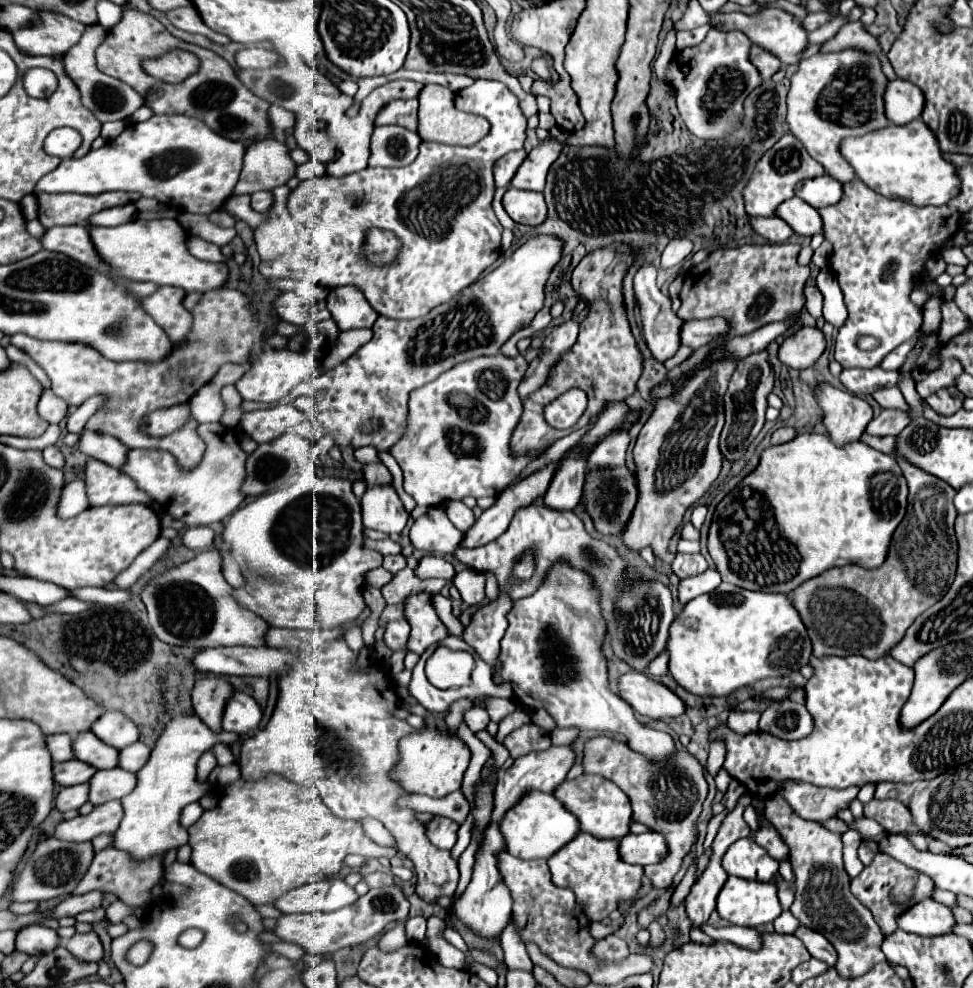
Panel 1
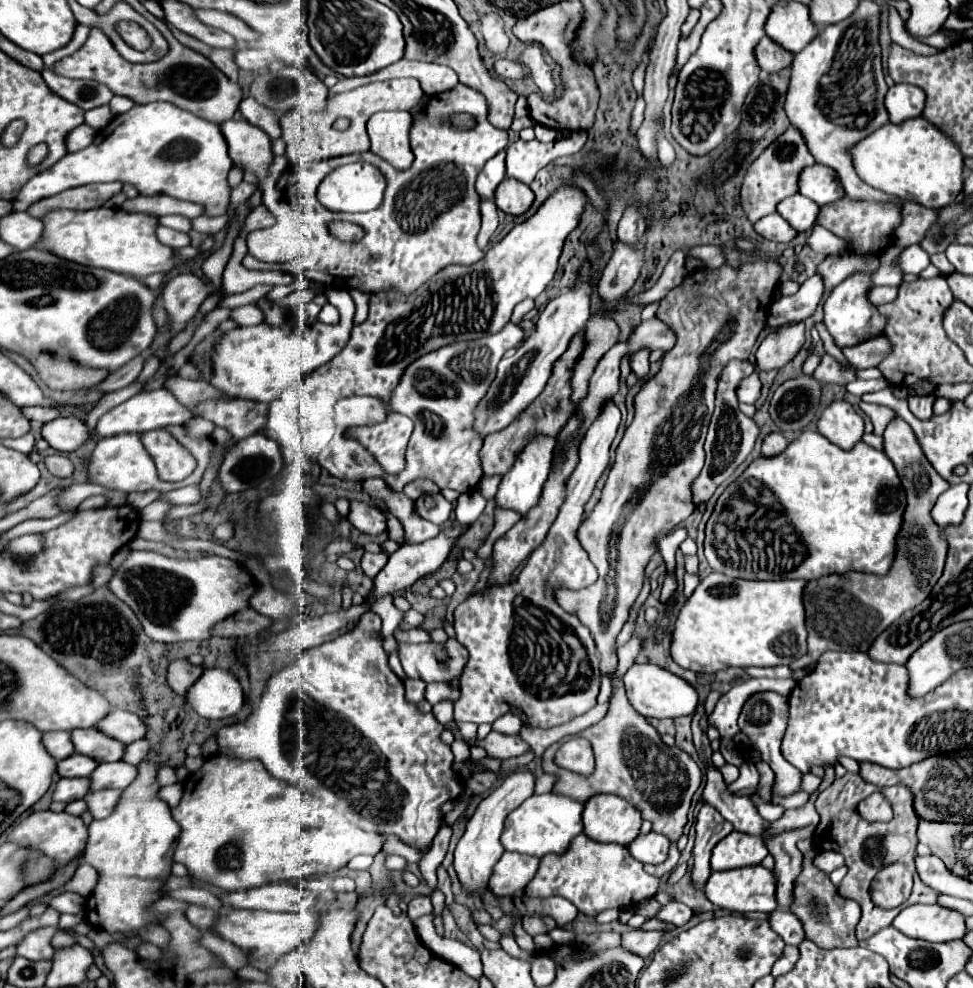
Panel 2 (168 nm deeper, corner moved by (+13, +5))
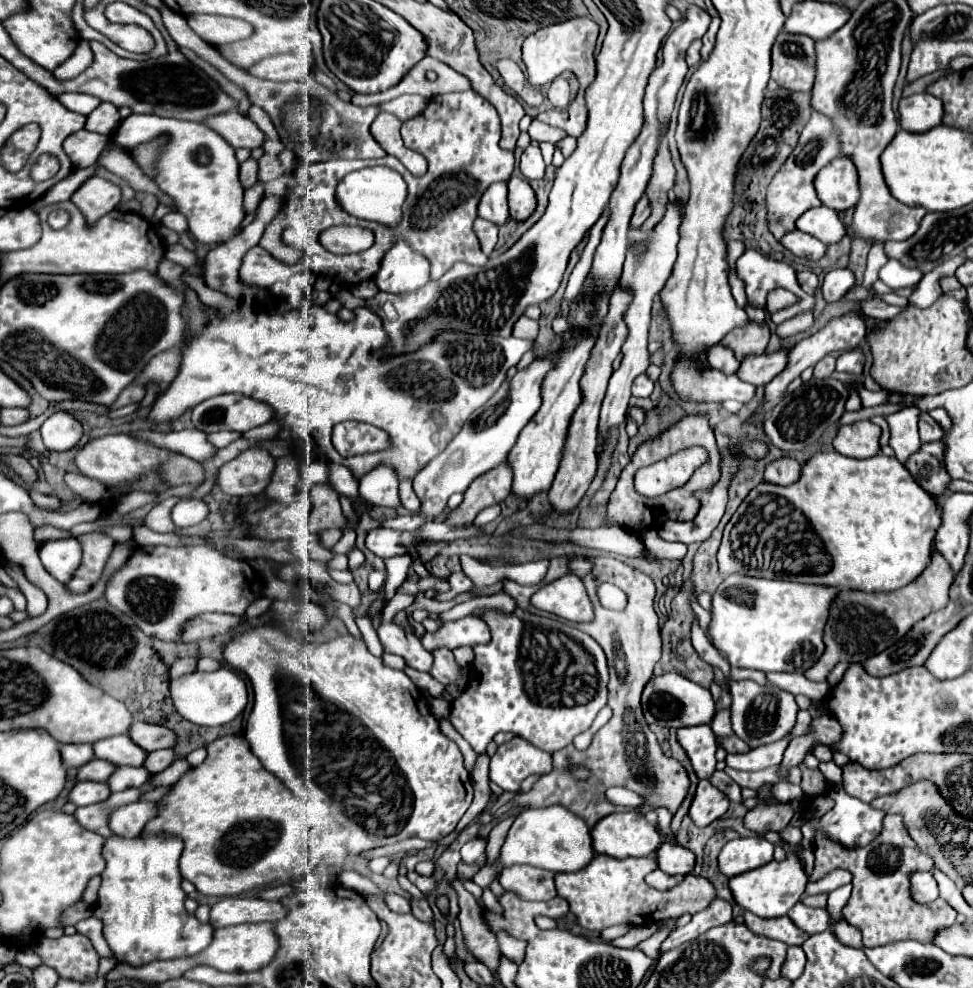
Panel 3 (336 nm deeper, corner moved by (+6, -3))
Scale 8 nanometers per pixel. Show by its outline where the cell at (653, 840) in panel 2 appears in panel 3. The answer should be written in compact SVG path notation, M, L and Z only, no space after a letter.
M665 841L657 847L655 861L663 873L687 875L695 865L695 855L693 855L693 851L681 847L681 845L673 845L673 843Z

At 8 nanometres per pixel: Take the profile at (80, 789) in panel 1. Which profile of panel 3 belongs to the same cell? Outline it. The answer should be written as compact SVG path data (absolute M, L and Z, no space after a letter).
M85 781L85 783L75 783L75 787L71 789L67 801L75 803L77 807L83 805L93 805L93 803L101 803L111 795L107 783L95 783L95 781Z

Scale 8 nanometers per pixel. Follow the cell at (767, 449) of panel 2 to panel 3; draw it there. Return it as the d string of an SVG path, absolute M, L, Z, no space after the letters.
M781 457L767 465L763 479L769 483L775 483L775 485L791 485L793 481L797 481L799 471L801 471L801 465L795 459Z

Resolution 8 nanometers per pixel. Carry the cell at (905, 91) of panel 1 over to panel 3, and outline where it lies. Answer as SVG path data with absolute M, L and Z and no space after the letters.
M929 93L903 97L899 101L899 125L905 131L927 131L939 125L943 117L943 105Z

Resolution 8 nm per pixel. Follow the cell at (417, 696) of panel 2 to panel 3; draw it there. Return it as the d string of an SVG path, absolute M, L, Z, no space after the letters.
M439 647L439 649L433 651L433 657L435 657L435 663L430 670L432 677L443 685L459 683L461 689L463 689L465 687L465 677L463 677L461 667L457 665L453 653L447 647Z

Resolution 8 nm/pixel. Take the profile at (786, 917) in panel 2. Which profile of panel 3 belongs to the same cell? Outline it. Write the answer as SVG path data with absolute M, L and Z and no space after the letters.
M745 911L745 923L751 931L765 935L769 939L777 939L783 941L785 945L803 945L809 935L801 929L797 929L797 925L793 925L793 921L785 915L785 917L777 917L777 919L761 919L749 911Z

